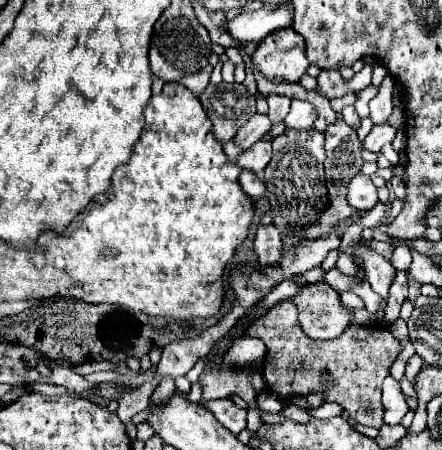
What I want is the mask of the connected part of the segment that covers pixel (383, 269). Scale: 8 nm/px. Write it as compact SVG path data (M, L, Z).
M355 244L353 246L353 256L357 256L363 262L365 280L371 284L371 288L387 300L391 282L395 278L393 264L389 260L385 260L383 256L375 254L375 250L365 246L365 244Z

